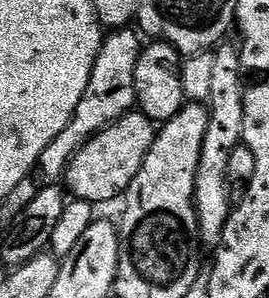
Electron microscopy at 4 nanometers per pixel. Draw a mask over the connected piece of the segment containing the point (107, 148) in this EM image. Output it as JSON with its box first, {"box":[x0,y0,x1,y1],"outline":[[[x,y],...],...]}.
{"box":[64,109,155,205],"outline":[[[135,109],[128,115],[120,116],[112,125],[93,135],[66,166],[64,183],[69,194],[95,205],[106,203],[117,195],[118,198],[125,196],[136,173],[140,173],[144,165],[144,157],[148,157],[148,149],[152,149],[155,134],[155,123],[140,110]]]}

